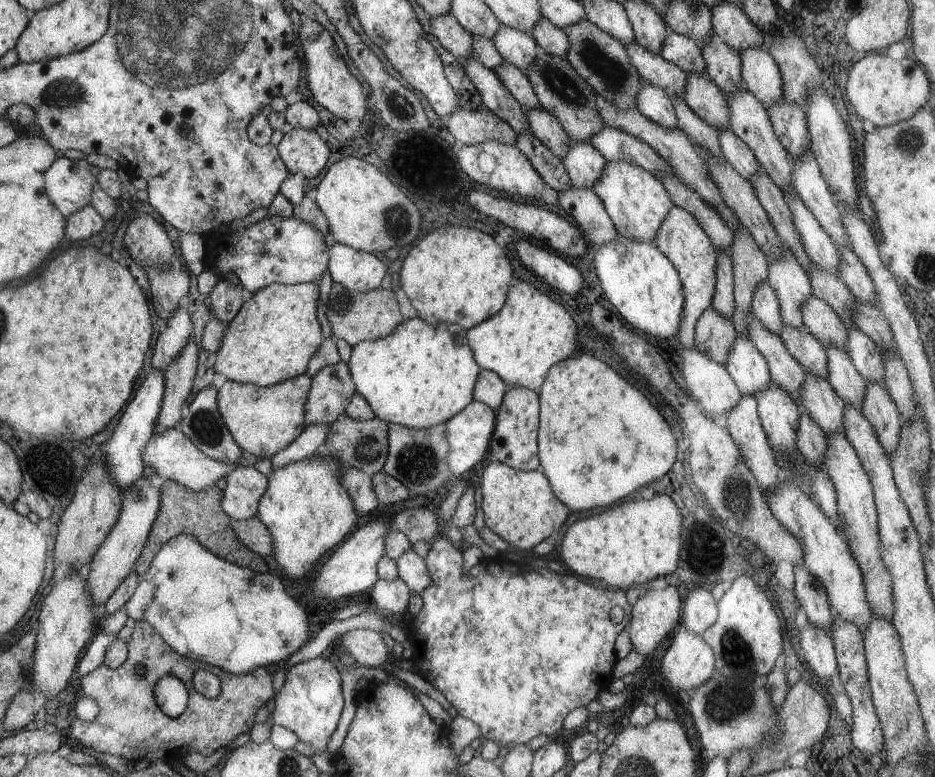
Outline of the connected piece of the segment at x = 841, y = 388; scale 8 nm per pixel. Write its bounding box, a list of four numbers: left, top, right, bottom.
[824,344,866,408]

